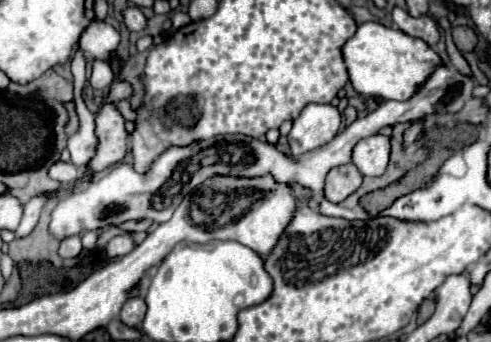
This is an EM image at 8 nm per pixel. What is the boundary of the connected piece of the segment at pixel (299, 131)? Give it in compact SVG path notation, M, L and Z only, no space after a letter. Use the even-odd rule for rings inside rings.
M309 104L303 108L301 116L293 122L289 132L291 154L299 156L311 152L319 146L329 144L341 124L341 114L331 104Z

